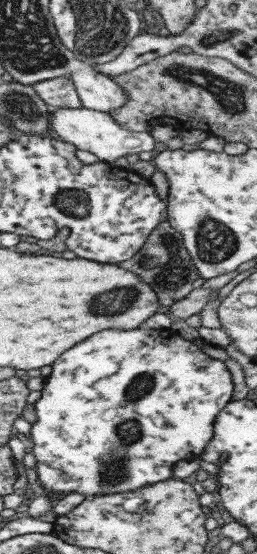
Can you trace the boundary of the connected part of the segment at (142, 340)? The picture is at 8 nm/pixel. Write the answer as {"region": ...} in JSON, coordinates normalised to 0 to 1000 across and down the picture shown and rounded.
{"region":[[[665,592],[409,594],[253,634],[198,657],[198,662],[202,671],[160,704],[160,718],[132,729],[144,762],[121,771],[113,792],[128,798],[125,816],[144,829],[144,863],[156,874],[175,883],[237,894],[315,890],[331,895],[366,895],[471,890],[673,863],[673,847],[696,832],[751,832],[778,827],[798,805],[829,789],[829,764],[840,753],[899,727],[907,717],[907,686],[875,653],[798,639],[755,614],[720,614]]]}

